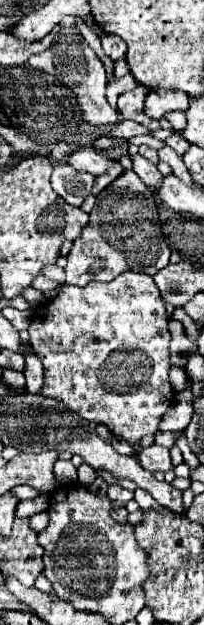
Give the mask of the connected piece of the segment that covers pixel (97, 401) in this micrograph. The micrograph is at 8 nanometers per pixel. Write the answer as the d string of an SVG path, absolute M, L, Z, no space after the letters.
M125 272L121 276L117 276L115 280L111 282L89 282L87 286L79 288L79 286L63 286L61 292L57 294L55 300L49 300L49 302L43 302L39 304L35 310L33 310L33 318L31 318L31 324L29 324L29 344L31 348L37 352L39 360L43 362L43 368L45 368L45 384L43 384L43 390L41 394L47 396L47 398L55 398L55 400L61 400L67 410L73 410L77 412L81 418L87 418L87 420L95 420L99 424L105 424L117 438L123 438L127 440L135 450L141 450L135 442L139 438L143 438L145 434L155 434L159 430L159 422L165 414L165 410L171 406L171 400L175 396L171 384L169 384L169 368L171 368L171 362L169 362L169 330L167 330L167 312L165 312L165 302L159 294L159 288L155 286L153 278L147 276L147 274L139 274L139 272Z

